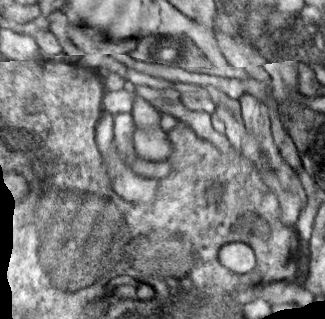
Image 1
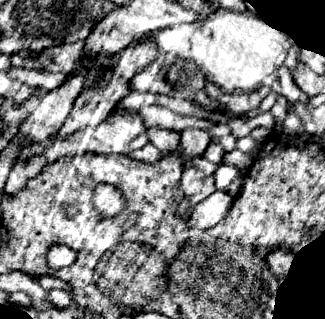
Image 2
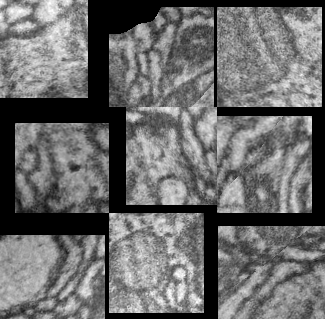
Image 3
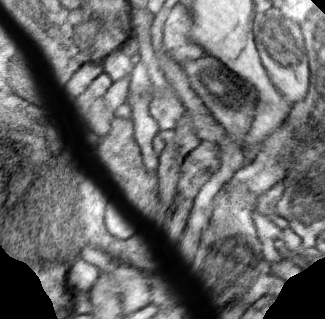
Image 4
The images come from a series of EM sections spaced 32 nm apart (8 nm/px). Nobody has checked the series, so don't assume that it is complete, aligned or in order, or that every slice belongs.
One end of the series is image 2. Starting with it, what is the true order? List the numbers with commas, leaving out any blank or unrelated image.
2, 3, 1, 4

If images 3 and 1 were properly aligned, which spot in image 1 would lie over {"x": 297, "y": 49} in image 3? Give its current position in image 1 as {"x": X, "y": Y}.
{"x": 60, "y": 293}

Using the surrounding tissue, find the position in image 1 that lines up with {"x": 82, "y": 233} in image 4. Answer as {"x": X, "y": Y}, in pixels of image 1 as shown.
{"x": 229, "y": 295}

